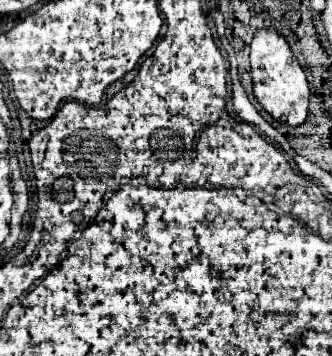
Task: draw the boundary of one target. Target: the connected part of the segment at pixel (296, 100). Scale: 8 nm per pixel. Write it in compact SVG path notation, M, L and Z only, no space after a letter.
M260 29L250 45L250 75L254 97L262 105L266 113L272 115L274 121L286 123L290 127L298 127L306 121L308 103L310 103L310 89L306 83L304 69L300 67L298 59L290 51L284 37L280 37L274 29Z

